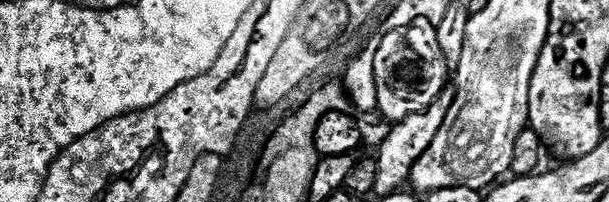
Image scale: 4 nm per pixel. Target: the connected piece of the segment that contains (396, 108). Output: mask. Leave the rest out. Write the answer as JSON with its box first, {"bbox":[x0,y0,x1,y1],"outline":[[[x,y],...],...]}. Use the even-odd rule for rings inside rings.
{"bbox":[373,20,451,123],"outline":[[[423,20],[381,33],[381,42],[373,49],[373,86],[377,96],[375,109],[389,123],[415,115],[415,111],[423,111],[423,107],[430,105],[446,88],[451,66],[445,59],[445,49],[437,33],[438,26]]]}

